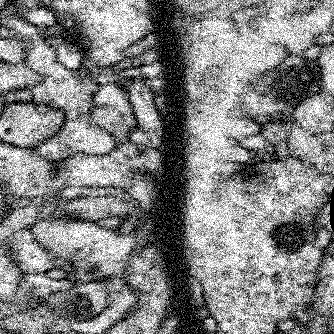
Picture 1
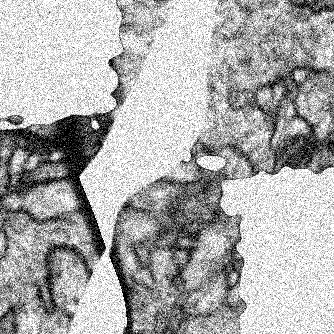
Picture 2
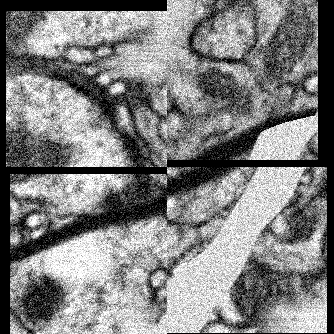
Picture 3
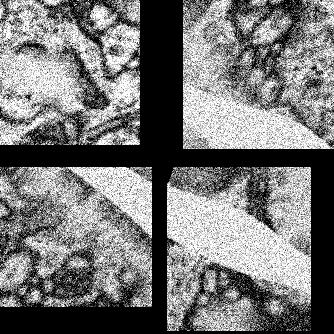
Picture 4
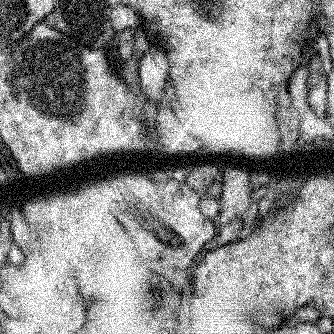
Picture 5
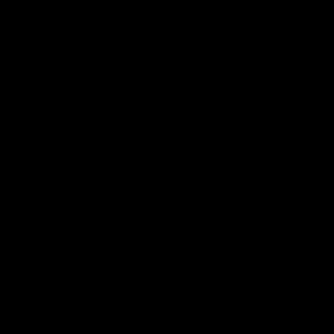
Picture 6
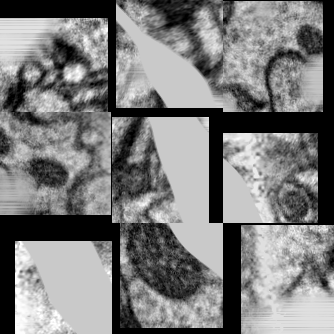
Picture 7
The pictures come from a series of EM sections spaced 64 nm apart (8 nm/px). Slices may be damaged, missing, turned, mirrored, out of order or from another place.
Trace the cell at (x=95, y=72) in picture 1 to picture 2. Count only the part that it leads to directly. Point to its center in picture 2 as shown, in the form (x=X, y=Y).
(x=14, y=201)

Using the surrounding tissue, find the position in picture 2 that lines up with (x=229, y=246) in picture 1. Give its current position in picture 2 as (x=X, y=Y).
(x=218, y=60)

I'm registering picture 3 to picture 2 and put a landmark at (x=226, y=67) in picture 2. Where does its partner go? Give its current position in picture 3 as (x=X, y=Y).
(x=114, y=270)

